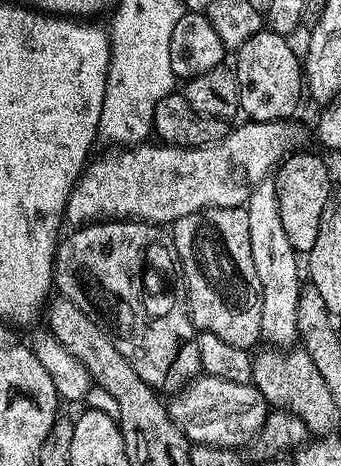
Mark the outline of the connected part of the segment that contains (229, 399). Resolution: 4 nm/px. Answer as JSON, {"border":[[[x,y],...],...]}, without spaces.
{"border":[[[201,374],[181,392],[175,393],[172,400],[167,401],[168,412],[174,422],[181,428],[191,443],[218,446],[219,448],[239,449],[249,445],[260,432],[261,426],[270,411],[270,406],[264,395],[257,390],[254,384],[229,382],[217,376]]]}

